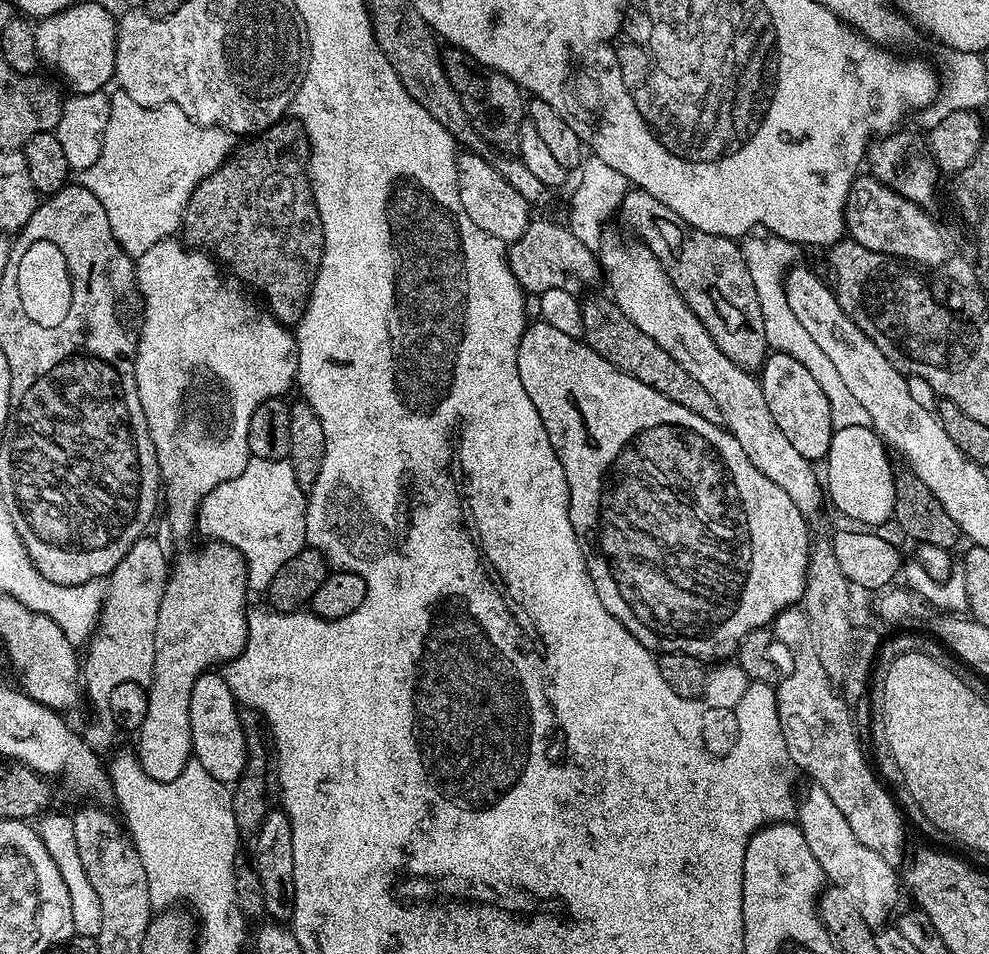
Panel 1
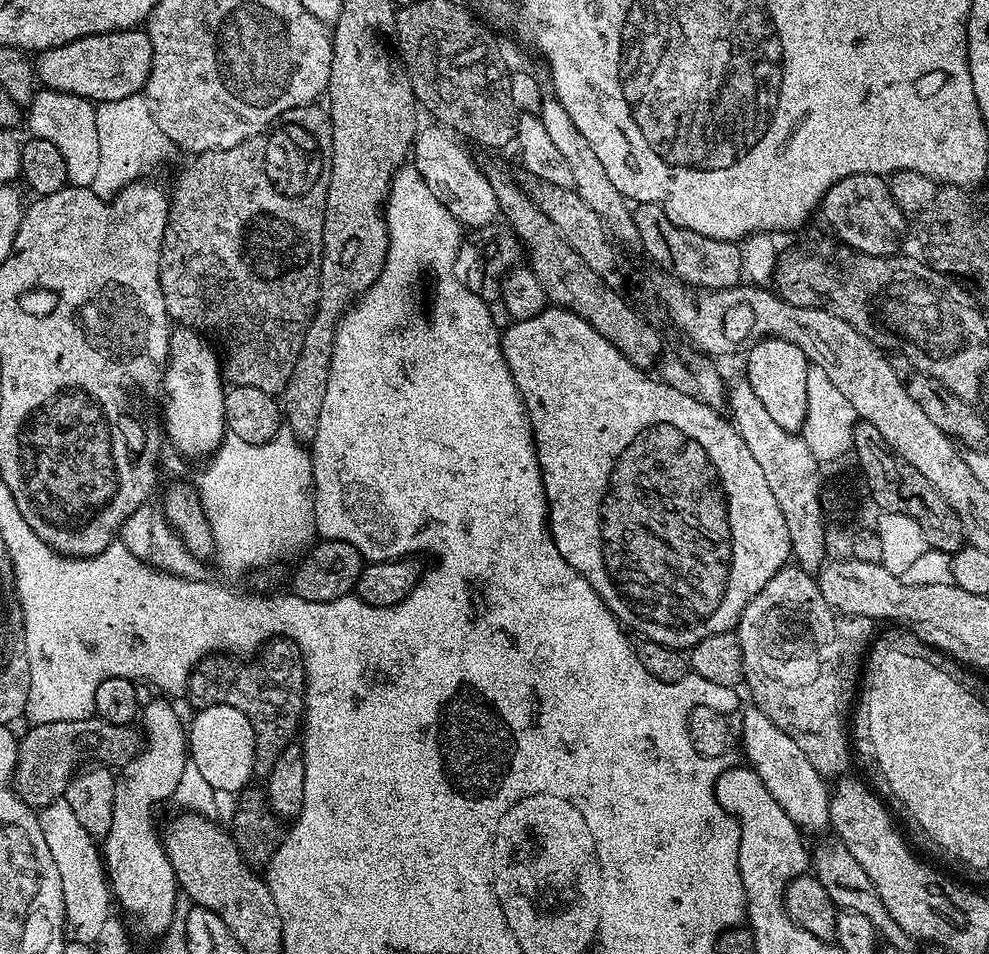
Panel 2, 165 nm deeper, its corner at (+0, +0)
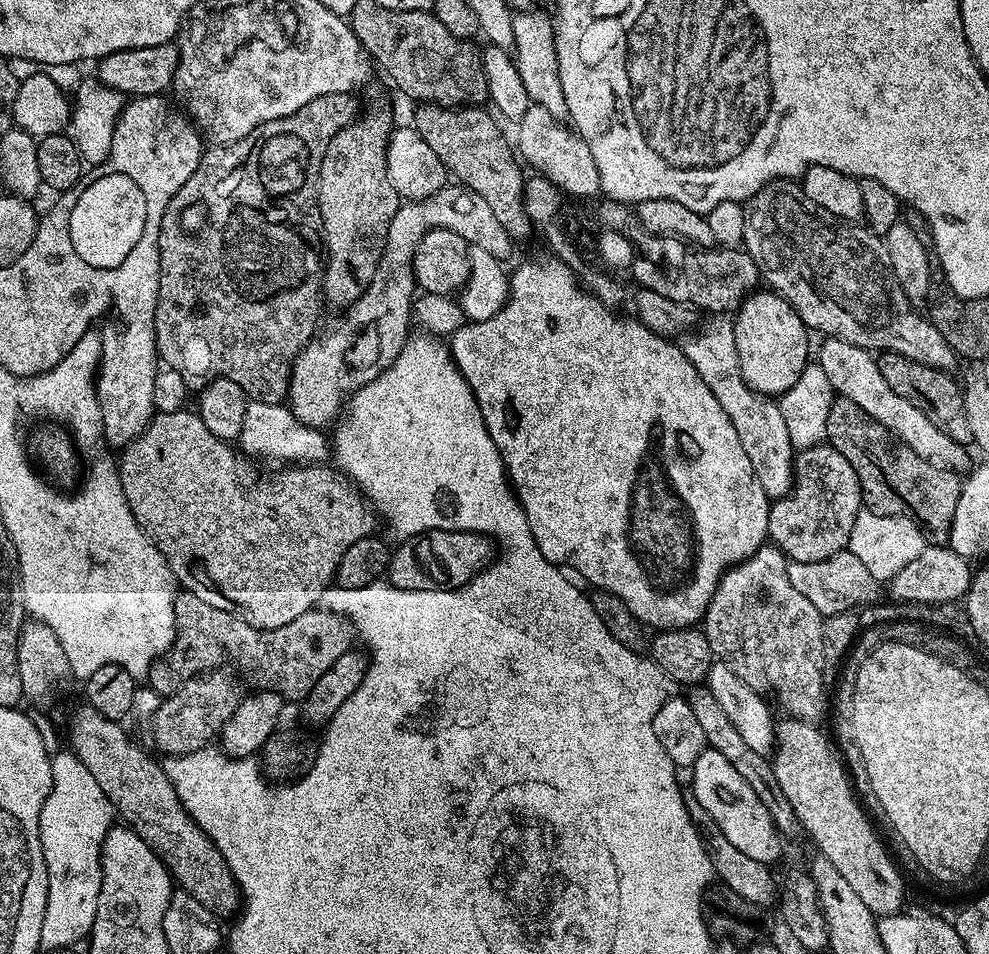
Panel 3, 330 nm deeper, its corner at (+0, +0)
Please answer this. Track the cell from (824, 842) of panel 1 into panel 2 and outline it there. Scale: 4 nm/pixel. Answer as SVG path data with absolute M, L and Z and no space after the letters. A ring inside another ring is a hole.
M748 706L744 712L744 717L740 720L740 740L744 743L744 752L748 755L747 763L753 772L762 778L762 786L770 790L774 802L790 814L790 818L805 833L808 832L828 832L830 828L830 788L825 777L820 775L818 770L802 754L802 749L790 734L778 730L770 718L762 709L755 706Z

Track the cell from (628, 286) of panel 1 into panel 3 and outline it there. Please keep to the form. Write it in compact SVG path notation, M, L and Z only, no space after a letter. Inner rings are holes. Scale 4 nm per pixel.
M520 10L512 17L514 28L514 59L522 83L526 86L529 101L542 106L556 120L568 120L566 93L562 91L562 78L558 74L556 53L556 29L553 21L537 10Z

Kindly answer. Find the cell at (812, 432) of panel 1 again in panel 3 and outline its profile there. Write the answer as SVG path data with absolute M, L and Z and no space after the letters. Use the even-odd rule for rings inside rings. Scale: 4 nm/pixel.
M757 290L753 292L751 296L746 297L744 303L741 304L734 313L732 329L734 330L734 346L738 346L738 366L742 370L742 378L753 390L759 392L761 396L769 398L779 398L783 396L786 390L790 390L790 386L794 386L794 382L798 382L802 370L810 363L810 352L808 356L808 336L810 337L810 330L804 325L802 318L798 318L794 306L790 306L790 302L783 300L776 292L771 290Z

